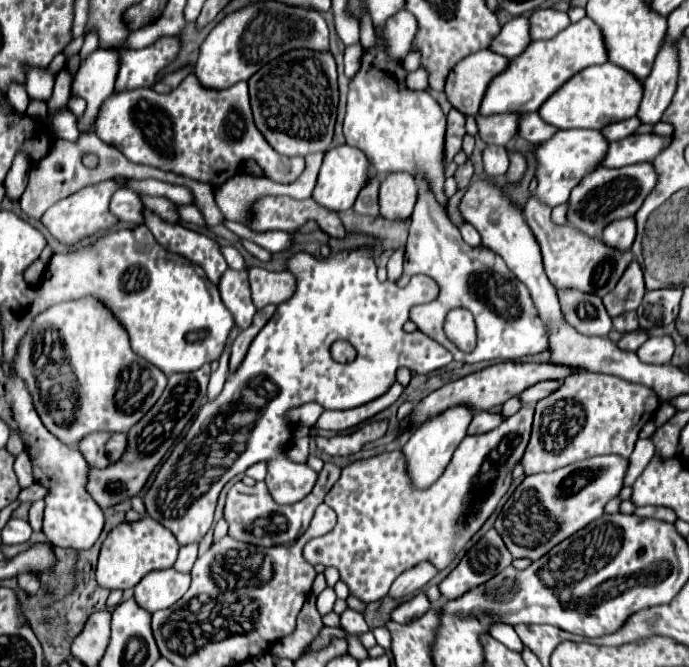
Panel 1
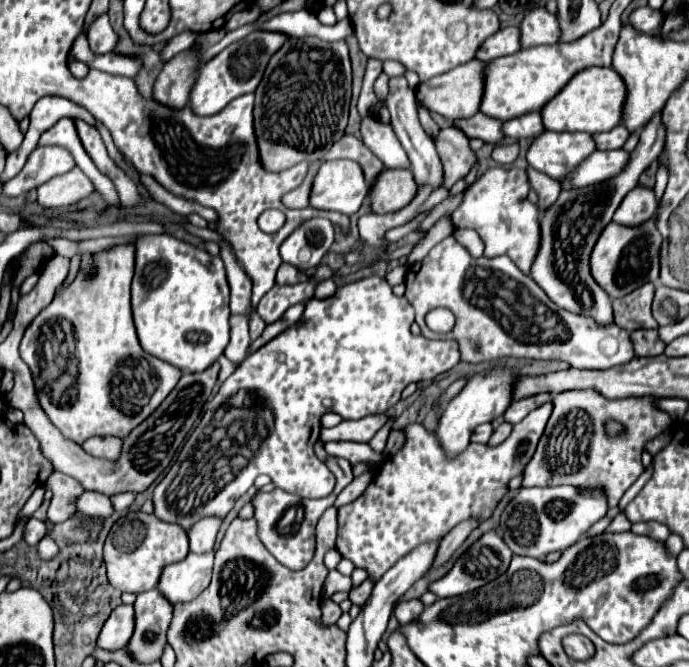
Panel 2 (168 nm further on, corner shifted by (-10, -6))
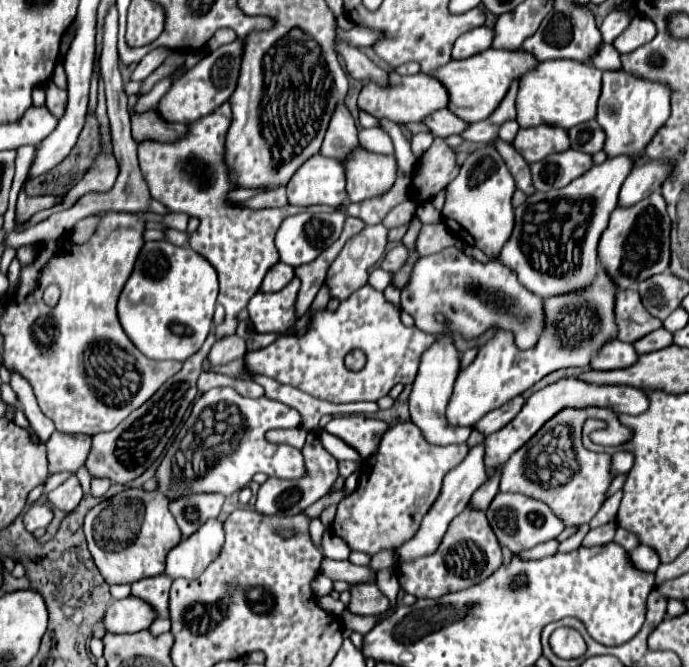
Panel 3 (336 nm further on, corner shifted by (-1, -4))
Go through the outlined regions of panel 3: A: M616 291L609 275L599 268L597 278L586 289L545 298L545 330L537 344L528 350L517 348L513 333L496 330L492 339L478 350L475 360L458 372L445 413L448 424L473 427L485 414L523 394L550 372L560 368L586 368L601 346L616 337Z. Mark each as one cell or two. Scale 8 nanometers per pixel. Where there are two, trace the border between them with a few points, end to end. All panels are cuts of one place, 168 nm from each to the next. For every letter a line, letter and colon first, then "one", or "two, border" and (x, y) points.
A: one

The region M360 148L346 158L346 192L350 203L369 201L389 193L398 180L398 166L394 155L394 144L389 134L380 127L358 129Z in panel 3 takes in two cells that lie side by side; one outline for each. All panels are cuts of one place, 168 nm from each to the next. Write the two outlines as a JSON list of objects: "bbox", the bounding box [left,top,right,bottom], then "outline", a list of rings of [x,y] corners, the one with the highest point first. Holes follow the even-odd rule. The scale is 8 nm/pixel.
[{"bbox":[358,127,394,155],"outline":[[[380,127],[358,129],[360,147],[375,154],[394,155],[394,144],[389,134]]]},{"bbox":[344,147,398,203],"outline":[[[360,147],[346,158],[344,165],[350,203],[381,197],[389,193],[398,180],[395,155],[375,154]]]}]

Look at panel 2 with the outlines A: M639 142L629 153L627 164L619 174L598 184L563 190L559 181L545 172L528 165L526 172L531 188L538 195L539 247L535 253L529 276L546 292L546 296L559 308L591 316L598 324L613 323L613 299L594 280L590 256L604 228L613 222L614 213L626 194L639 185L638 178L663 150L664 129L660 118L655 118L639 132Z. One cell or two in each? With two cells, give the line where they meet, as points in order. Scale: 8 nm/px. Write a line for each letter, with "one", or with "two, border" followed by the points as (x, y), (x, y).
A: two, border (563, 190), (549, 206), (539, 210)

